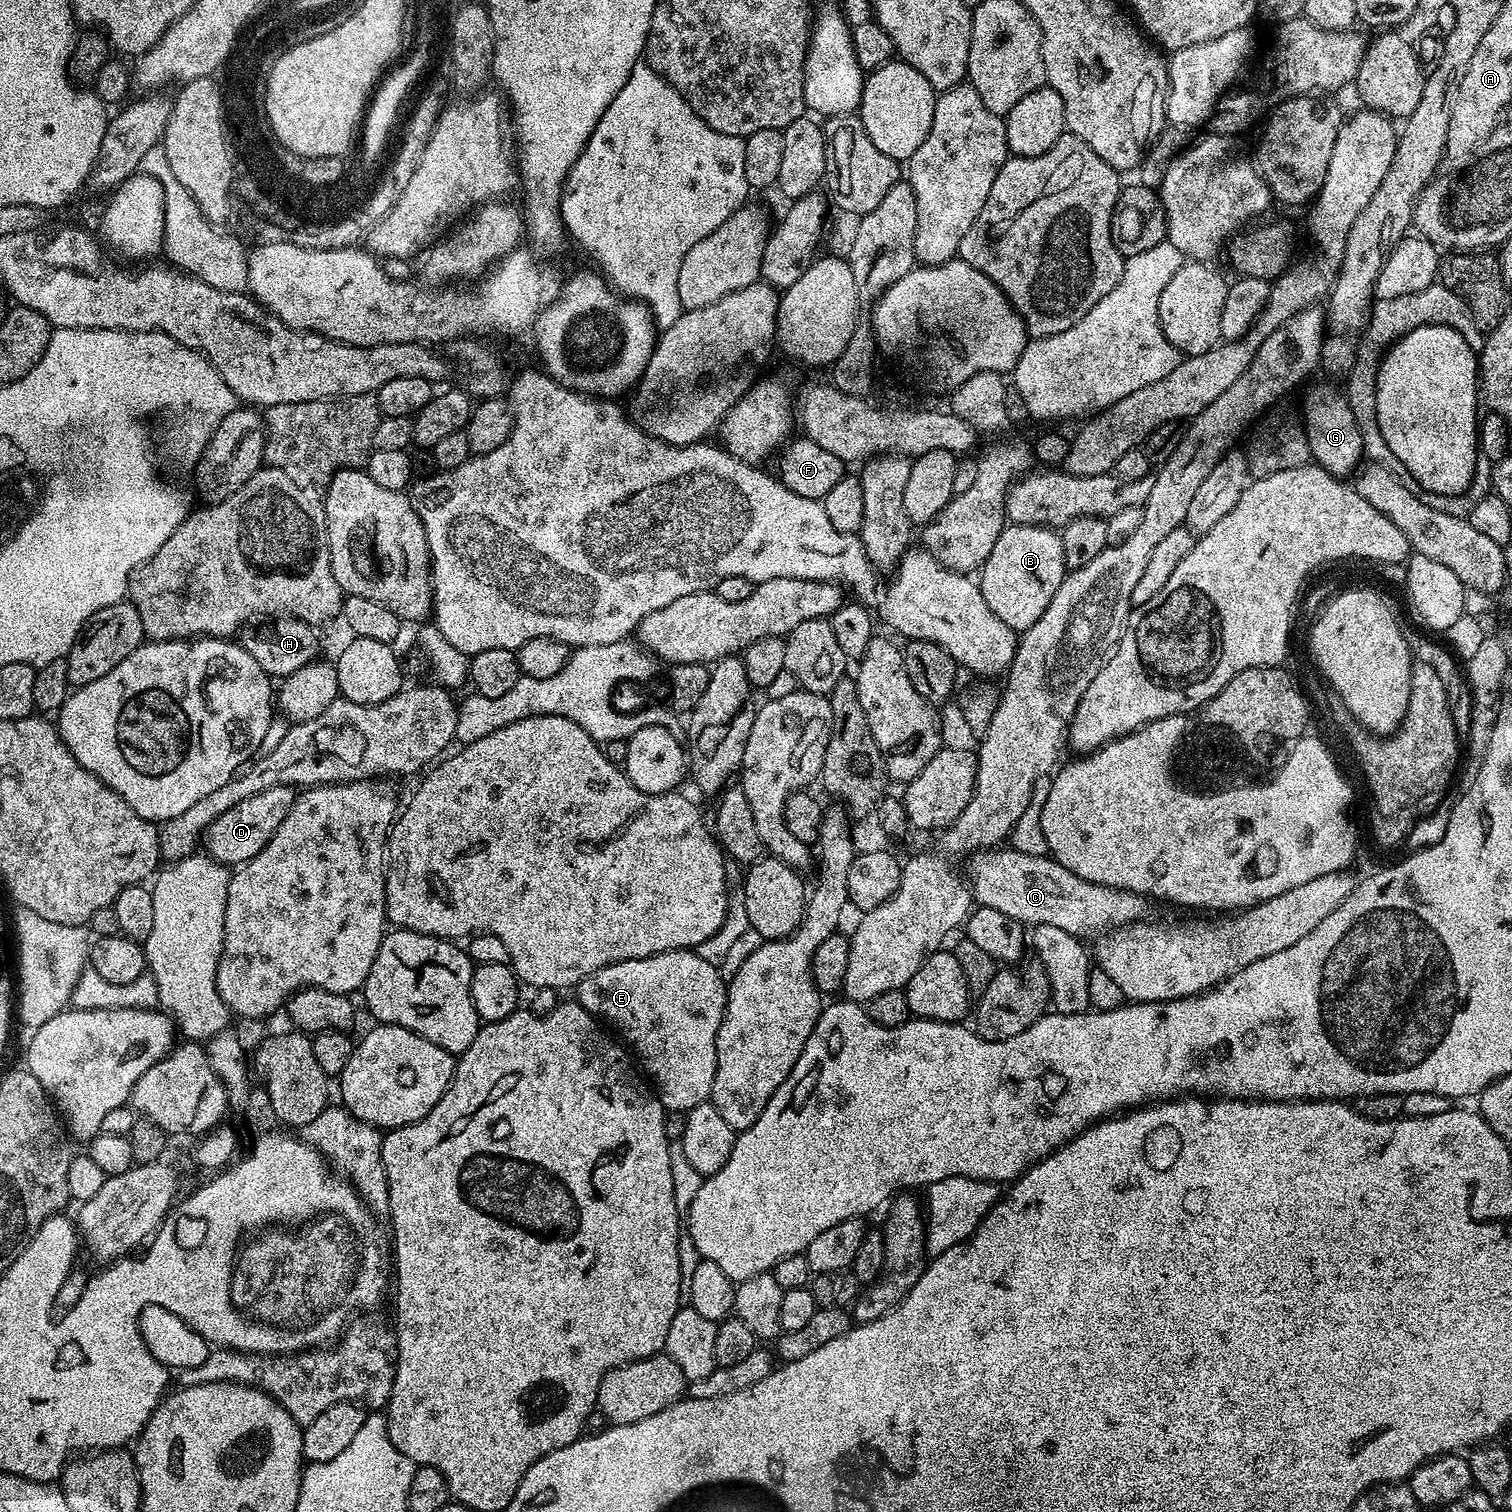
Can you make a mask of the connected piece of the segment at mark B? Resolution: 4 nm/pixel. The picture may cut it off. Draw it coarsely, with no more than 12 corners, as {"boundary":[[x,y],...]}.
{"boundary":[[1009,523],[979,569],[986,606],[1017,634],[1066,575],[1060,532]]}

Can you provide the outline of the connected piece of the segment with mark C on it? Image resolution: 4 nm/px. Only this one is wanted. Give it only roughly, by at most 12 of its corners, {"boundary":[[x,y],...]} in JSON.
{"boundary":[[973,852],[979,907],[1085,942],[1145,919],[1137,892],[1047,854]]}

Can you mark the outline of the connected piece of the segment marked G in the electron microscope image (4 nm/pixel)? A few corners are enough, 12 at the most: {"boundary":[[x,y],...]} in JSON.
{"boundary":[[1314,385],[1302,423],[1311,459],[1348,478],[1361,467],[1362,434],[1341,389]]}

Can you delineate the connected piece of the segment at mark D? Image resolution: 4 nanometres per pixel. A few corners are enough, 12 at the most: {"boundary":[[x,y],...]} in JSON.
{"boundary":[[270,786],[208,827],[207,855],[247,864],[291,810],[291,787]]}

